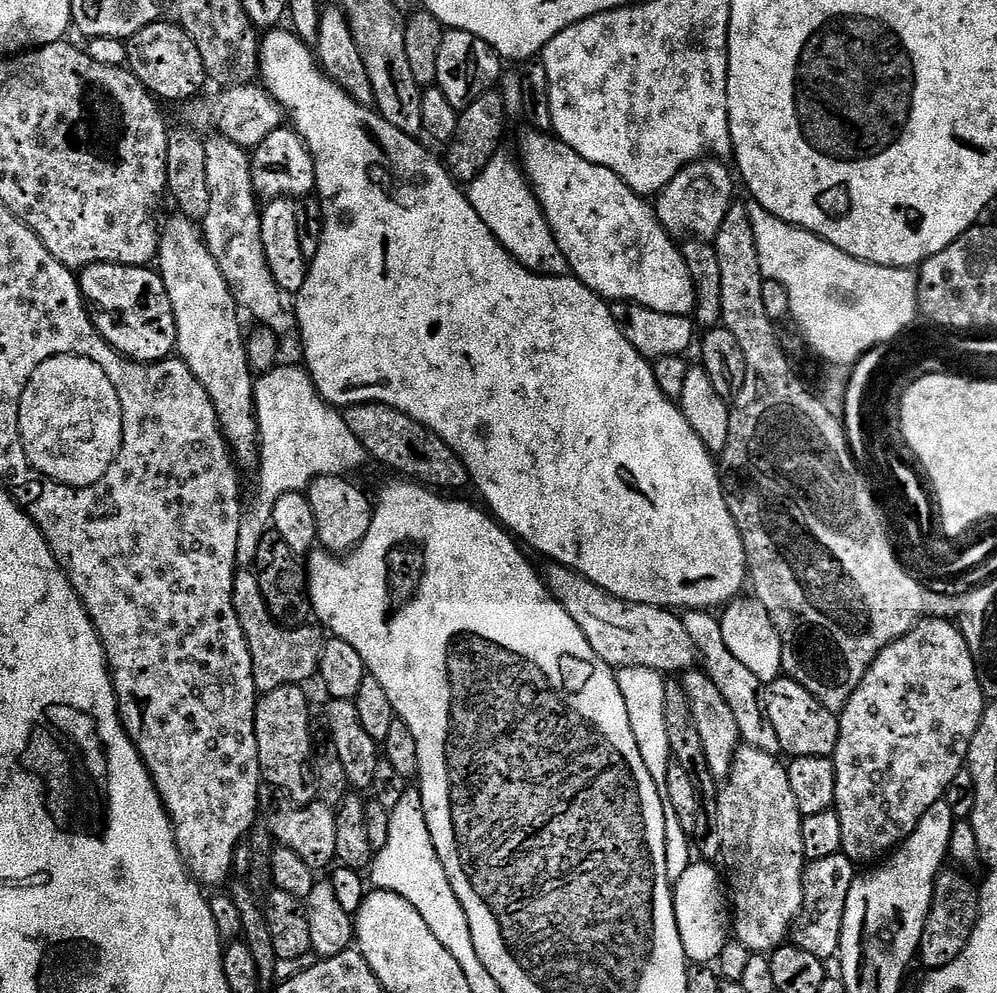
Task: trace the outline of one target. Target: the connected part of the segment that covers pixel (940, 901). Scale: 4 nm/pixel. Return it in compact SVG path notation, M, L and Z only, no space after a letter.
M945 867L936 875L932 905L920 939L918 956L921 961L924 959L925 969L928 970L946 966L960 957L962 950L966 950L980 917L980 890L977 881L968 877L971 875L951 867Z

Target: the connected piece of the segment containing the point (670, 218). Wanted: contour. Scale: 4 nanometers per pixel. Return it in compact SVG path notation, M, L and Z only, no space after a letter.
M701 158L687 164L663 190L665 212L662 212L662 220L670 226L673 237L689 236L692 240L715 241L718 230L734 203L732 176L728 173L727 166L708 159L712 158Z

